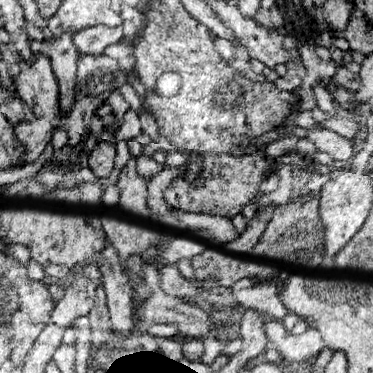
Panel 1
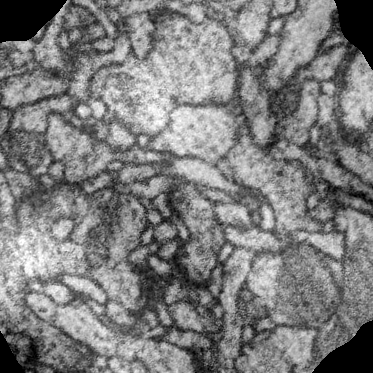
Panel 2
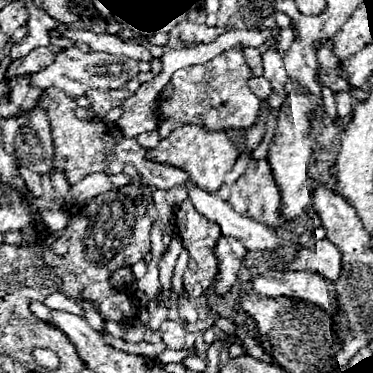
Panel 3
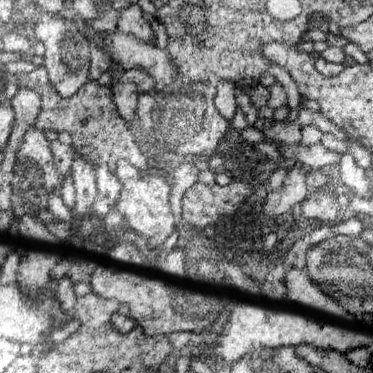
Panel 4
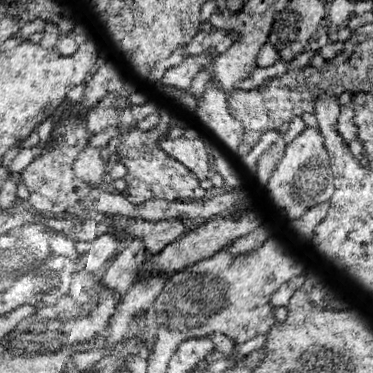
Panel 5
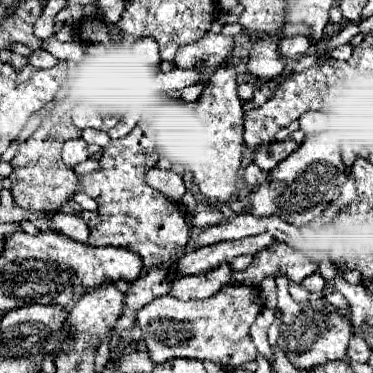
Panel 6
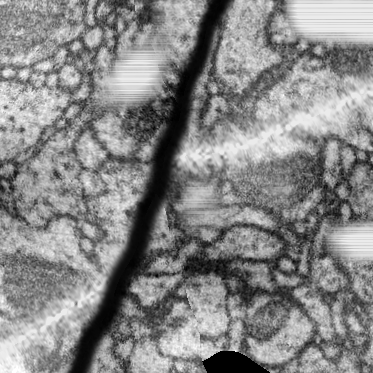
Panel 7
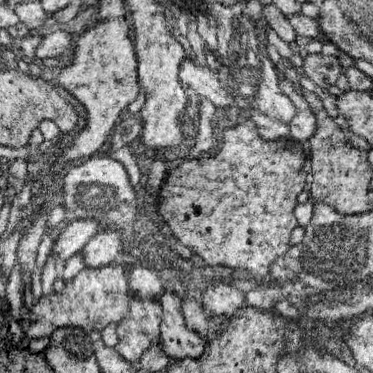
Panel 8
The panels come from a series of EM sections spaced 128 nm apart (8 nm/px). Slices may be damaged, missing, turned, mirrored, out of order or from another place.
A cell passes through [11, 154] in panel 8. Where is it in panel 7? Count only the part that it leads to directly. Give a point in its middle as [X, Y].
[349, 159]

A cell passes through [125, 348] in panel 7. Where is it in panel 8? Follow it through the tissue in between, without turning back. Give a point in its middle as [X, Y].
[192, 313]

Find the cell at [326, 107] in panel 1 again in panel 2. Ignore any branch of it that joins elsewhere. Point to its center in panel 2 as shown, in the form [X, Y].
[191, 339]

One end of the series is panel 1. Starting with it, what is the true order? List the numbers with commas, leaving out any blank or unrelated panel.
1, 2, 3, 4, 5, 6, 7, 8

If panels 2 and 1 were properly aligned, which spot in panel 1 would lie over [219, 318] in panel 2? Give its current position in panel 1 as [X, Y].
[336, 163]

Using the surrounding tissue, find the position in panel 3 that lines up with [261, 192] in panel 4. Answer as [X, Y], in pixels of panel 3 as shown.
[206, 284]

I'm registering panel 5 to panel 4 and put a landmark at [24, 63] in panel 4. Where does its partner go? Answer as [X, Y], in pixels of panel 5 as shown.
[330, 51]

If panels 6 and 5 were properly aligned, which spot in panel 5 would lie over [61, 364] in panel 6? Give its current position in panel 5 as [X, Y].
[76, 340]

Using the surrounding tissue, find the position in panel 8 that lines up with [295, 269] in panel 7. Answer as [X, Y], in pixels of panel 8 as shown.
[54, 282]

